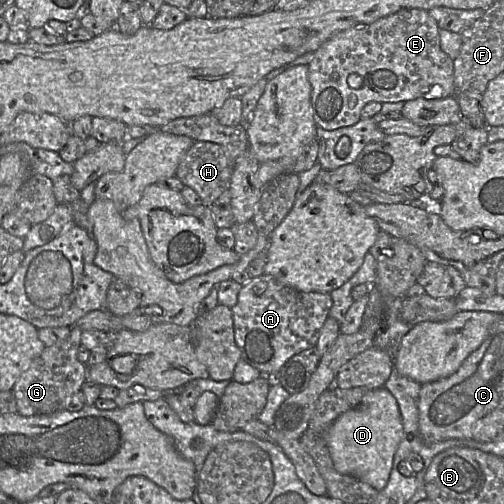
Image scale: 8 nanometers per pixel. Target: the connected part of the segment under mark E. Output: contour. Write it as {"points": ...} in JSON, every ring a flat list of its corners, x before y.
{"points":[[401,9,367,25,341,31,325,41,308,64,313,119,324,130,352,126,361,119,361,111,369,102,407,102,416,98,428,100,454,96,453,60,440,47,439,27,422,9]]}

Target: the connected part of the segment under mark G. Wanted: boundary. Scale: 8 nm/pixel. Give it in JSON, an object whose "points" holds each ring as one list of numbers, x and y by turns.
{"points":[[77,325,72,326,66,339,45,347,40,356,21,374,12,388,18,414,29,417,64,410,73,395,82,389,86,381,86,364,77,358,82,331]]}

